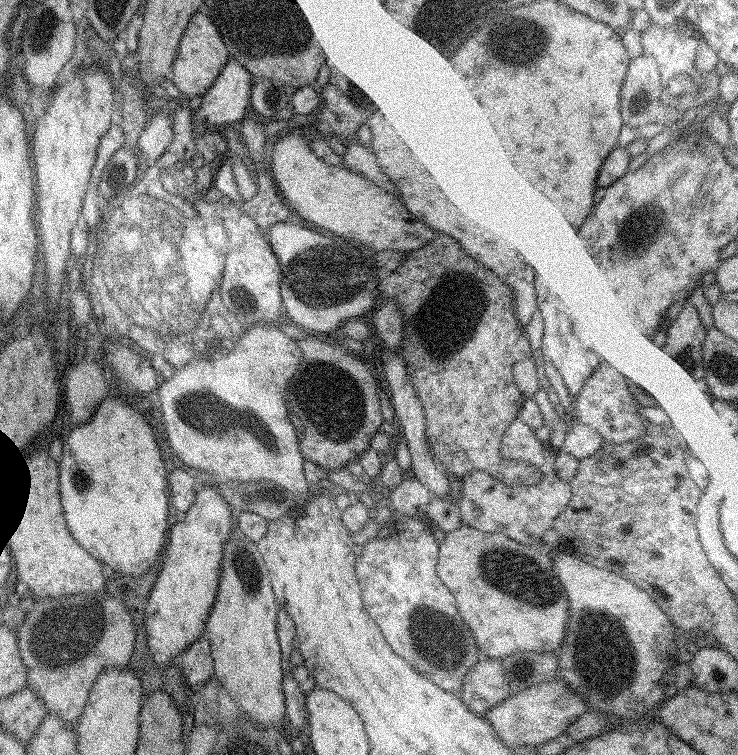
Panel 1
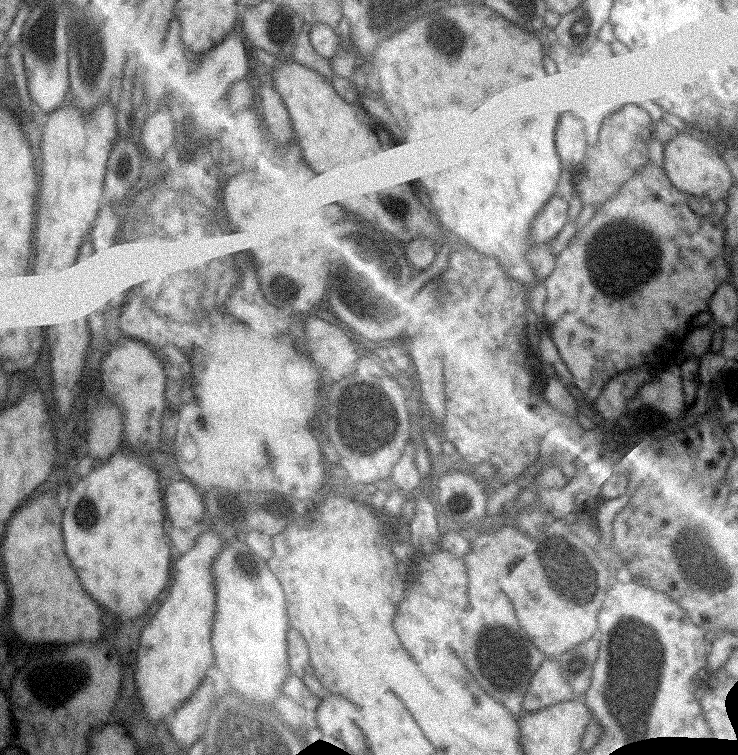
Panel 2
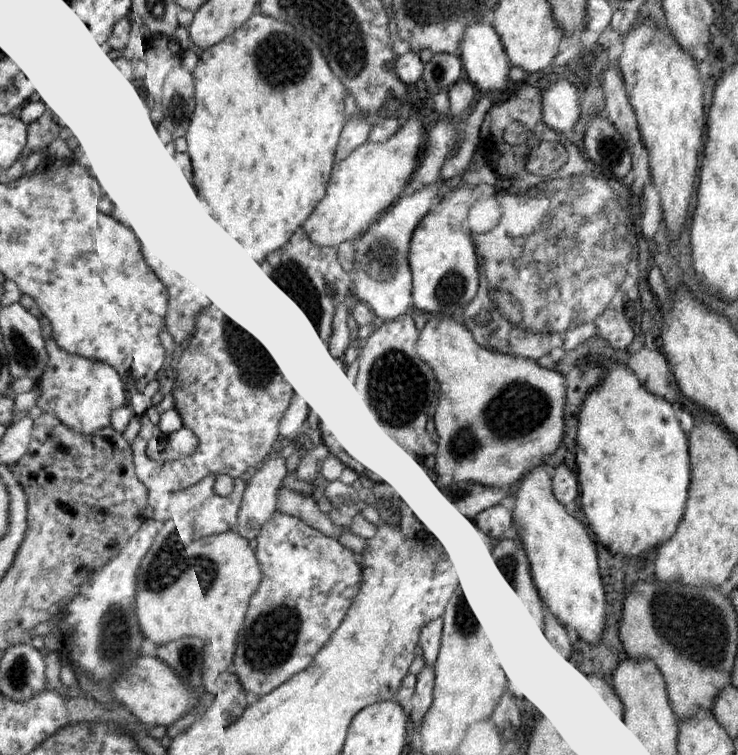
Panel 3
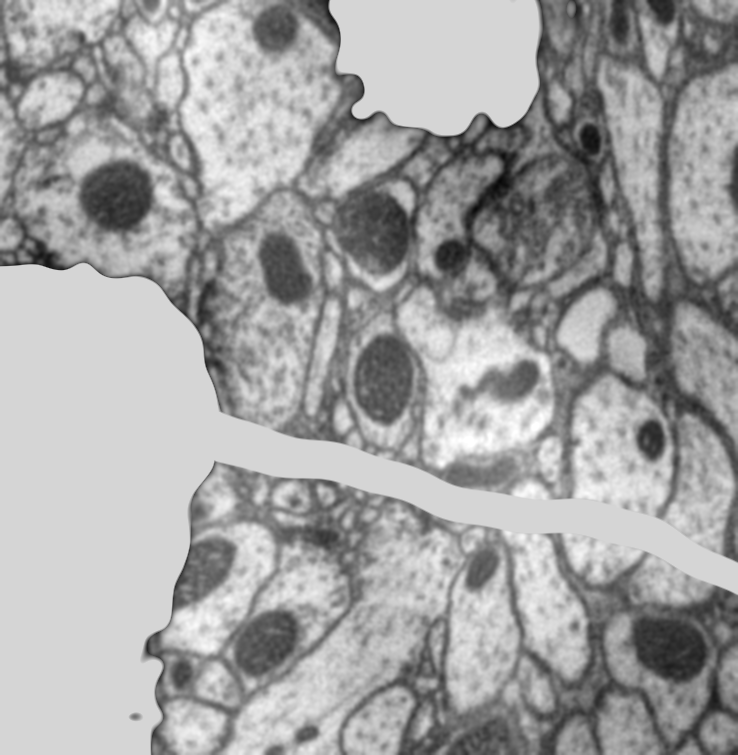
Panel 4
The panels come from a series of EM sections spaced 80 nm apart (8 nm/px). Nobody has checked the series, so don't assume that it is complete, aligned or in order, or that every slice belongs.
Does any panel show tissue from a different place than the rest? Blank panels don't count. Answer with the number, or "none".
none

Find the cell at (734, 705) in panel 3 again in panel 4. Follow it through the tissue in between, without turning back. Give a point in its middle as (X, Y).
(719, 733)

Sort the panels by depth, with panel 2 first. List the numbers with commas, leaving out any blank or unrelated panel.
2, 4, 1, 3

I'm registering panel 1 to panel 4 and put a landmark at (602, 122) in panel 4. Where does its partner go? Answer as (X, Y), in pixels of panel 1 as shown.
(99, 165)

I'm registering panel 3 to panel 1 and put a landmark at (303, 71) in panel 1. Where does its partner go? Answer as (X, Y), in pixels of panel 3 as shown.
(411, 35)

